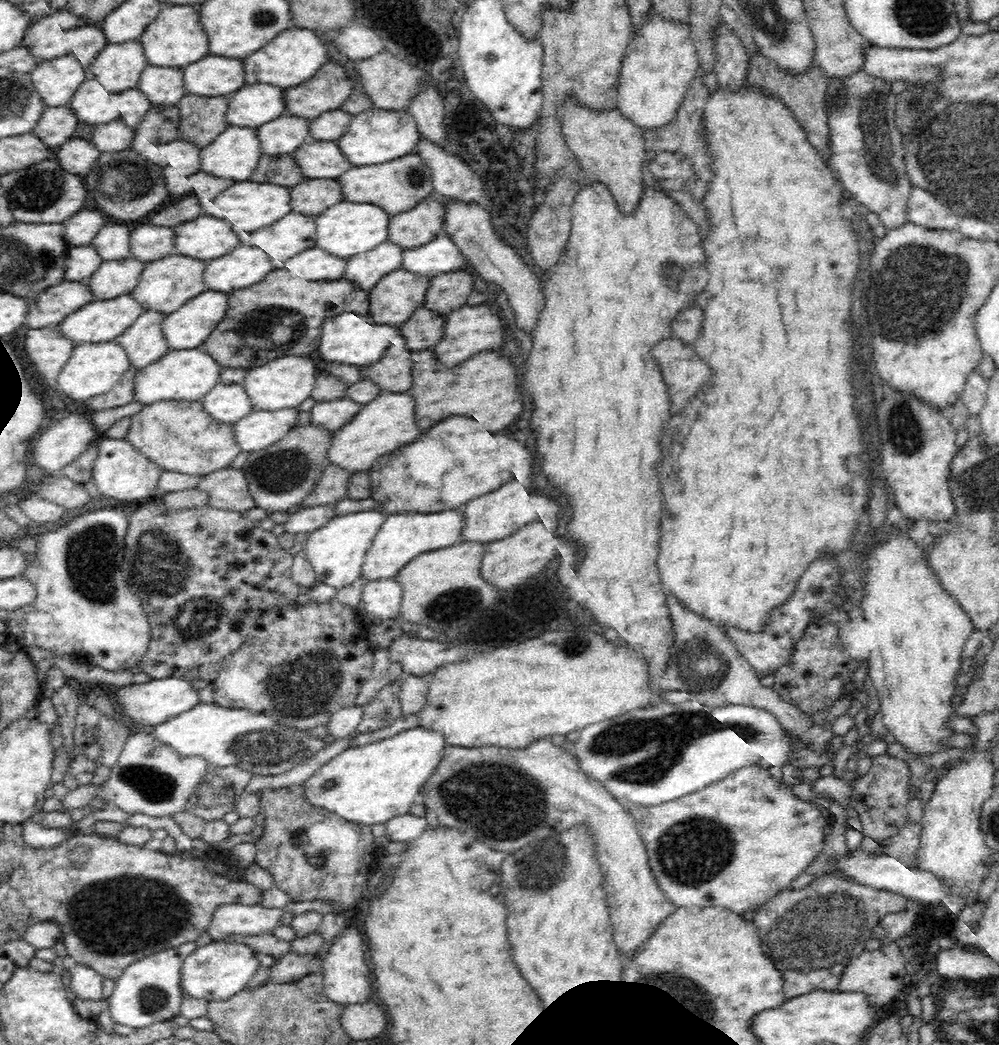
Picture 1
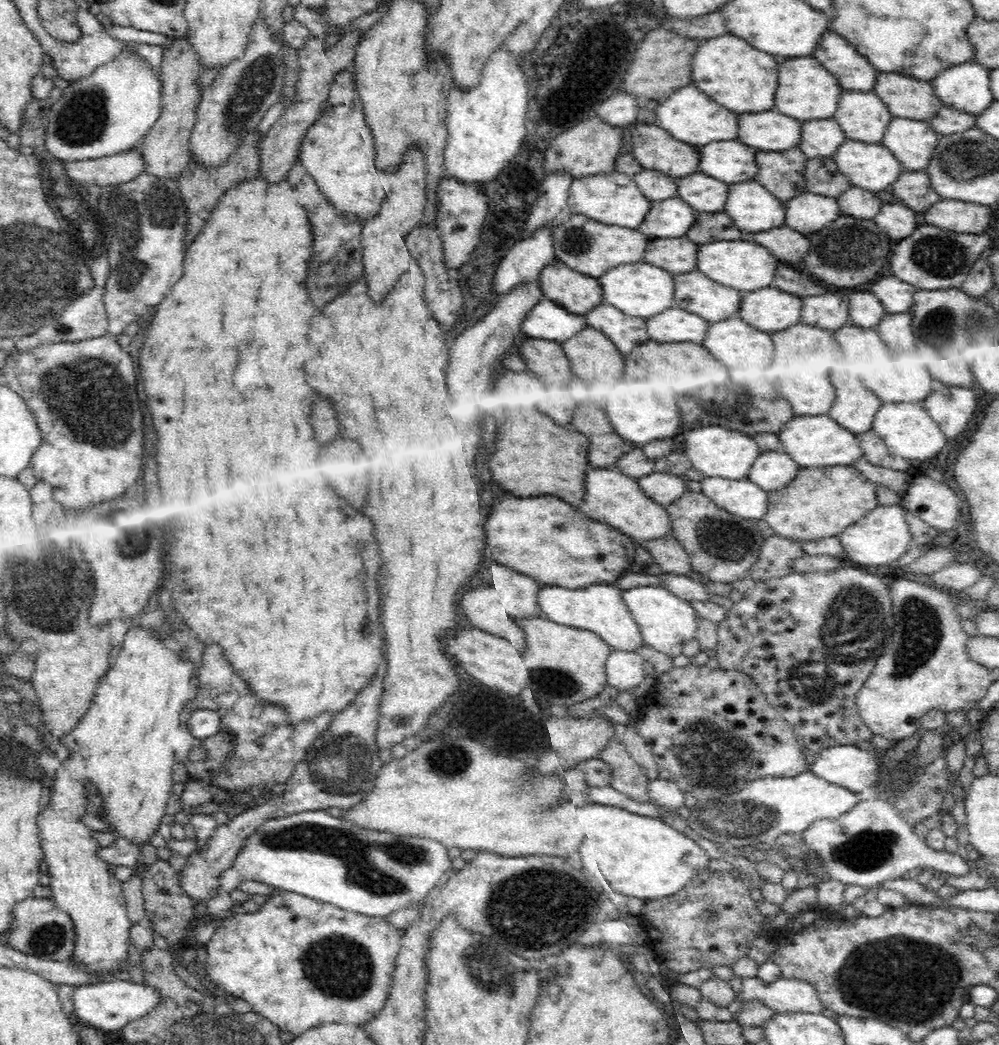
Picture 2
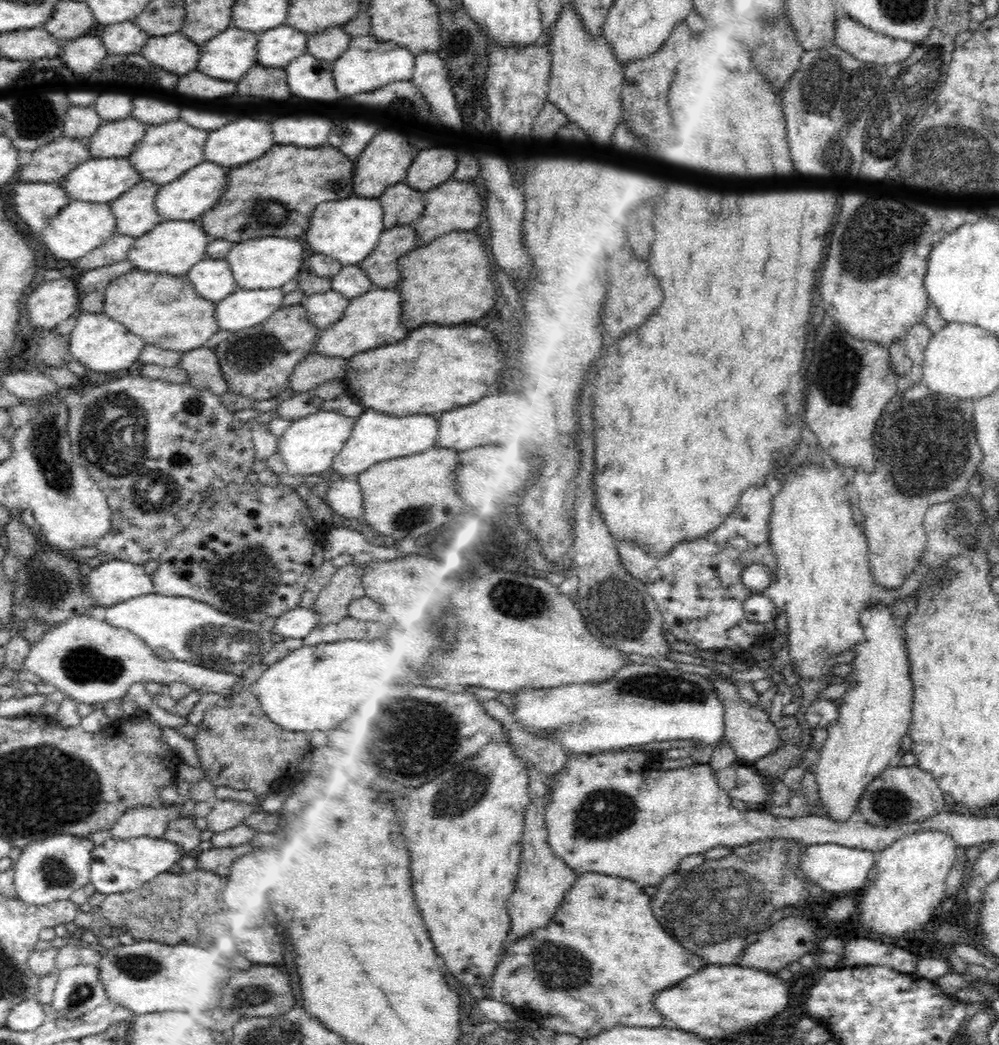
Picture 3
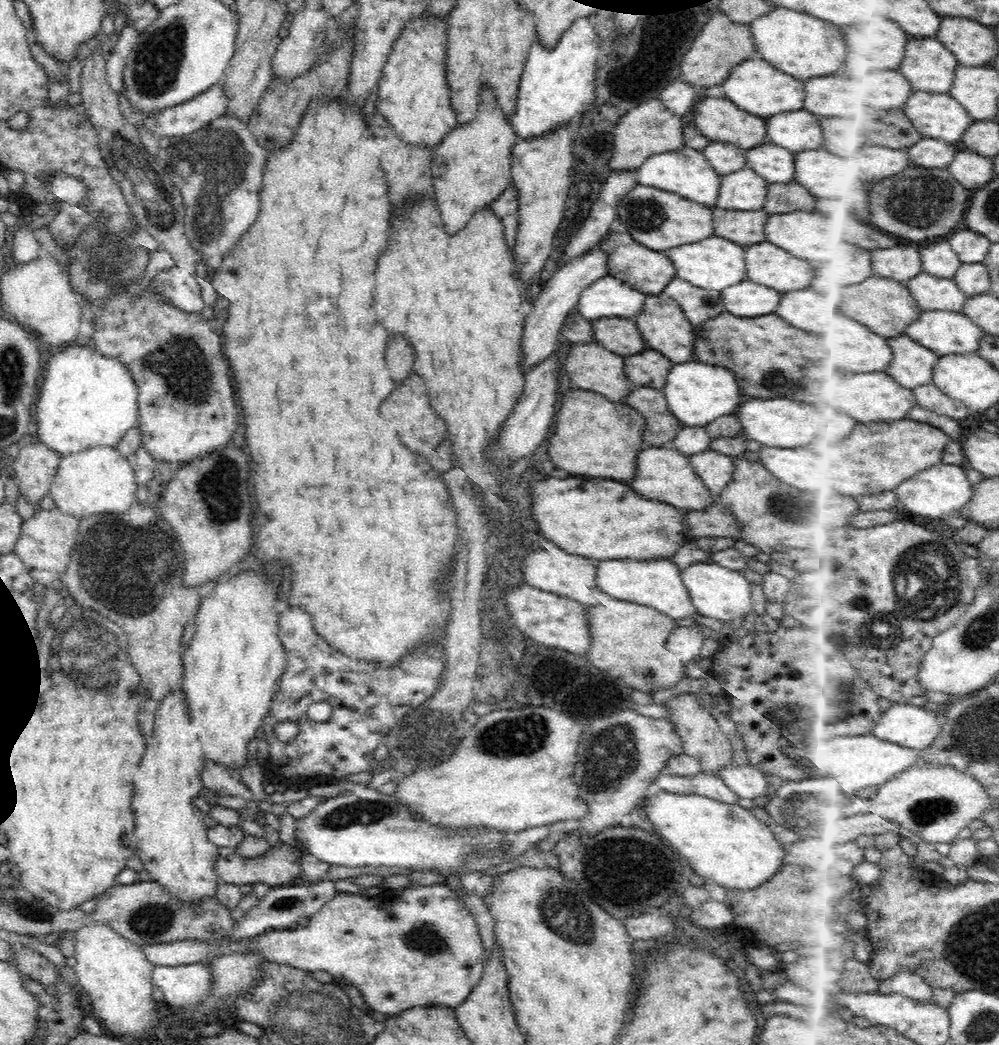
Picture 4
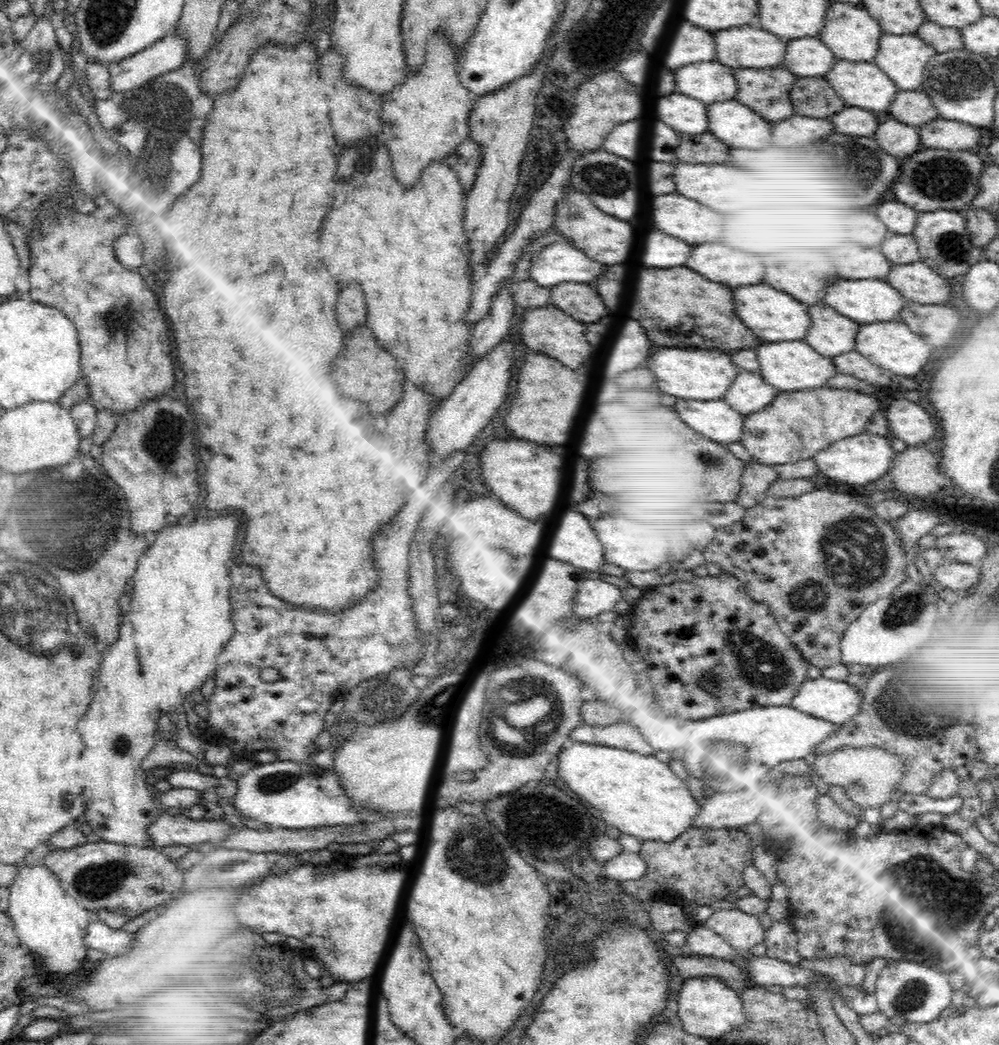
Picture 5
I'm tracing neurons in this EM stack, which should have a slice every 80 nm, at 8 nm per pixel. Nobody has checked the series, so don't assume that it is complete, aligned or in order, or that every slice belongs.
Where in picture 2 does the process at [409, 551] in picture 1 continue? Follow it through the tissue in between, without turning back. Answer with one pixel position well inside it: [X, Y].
[599, 609]

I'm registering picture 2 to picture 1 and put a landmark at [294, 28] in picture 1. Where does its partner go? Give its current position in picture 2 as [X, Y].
[692, 87]

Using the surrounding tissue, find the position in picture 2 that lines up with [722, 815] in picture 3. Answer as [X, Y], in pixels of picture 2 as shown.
[219, 960]

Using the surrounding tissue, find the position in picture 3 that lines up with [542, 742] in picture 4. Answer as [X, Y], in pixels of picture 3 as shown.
[502, 608]

